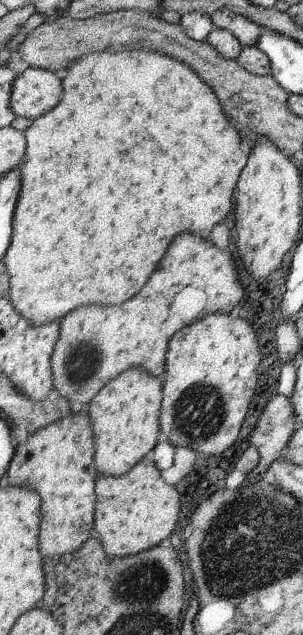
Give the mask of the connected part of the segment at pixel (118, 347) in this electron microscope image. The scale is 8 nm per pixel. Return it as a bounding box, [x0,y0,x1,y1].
[53,233,243,408]

